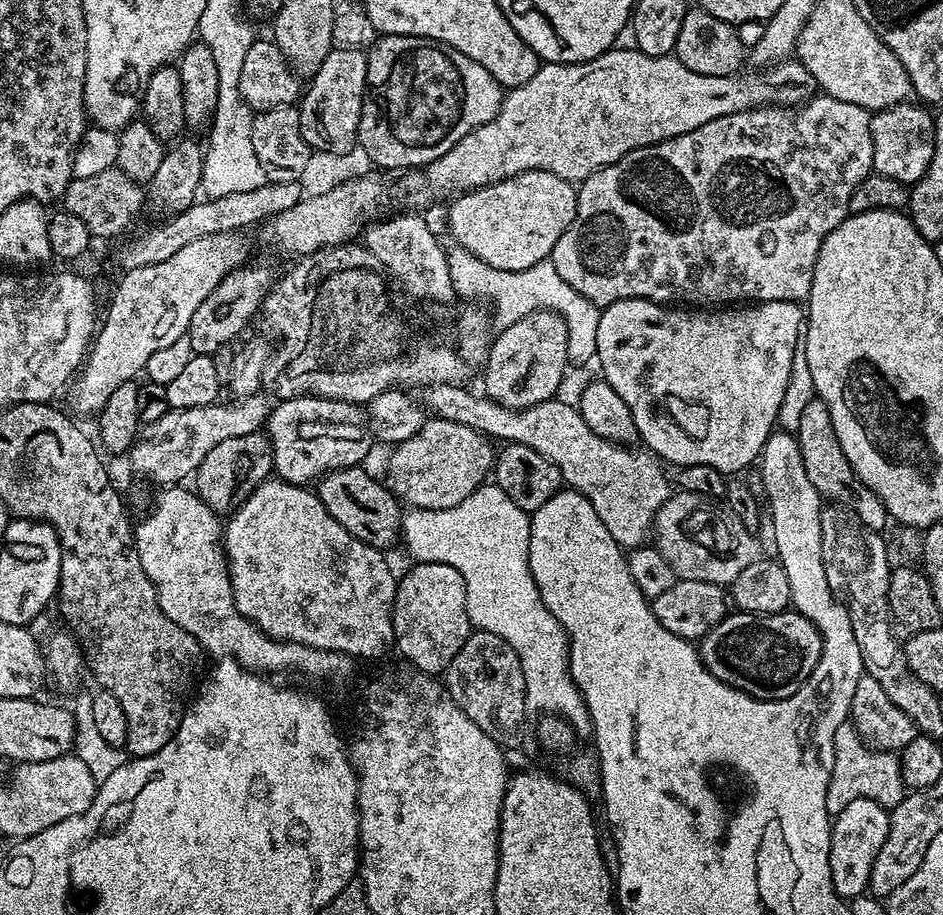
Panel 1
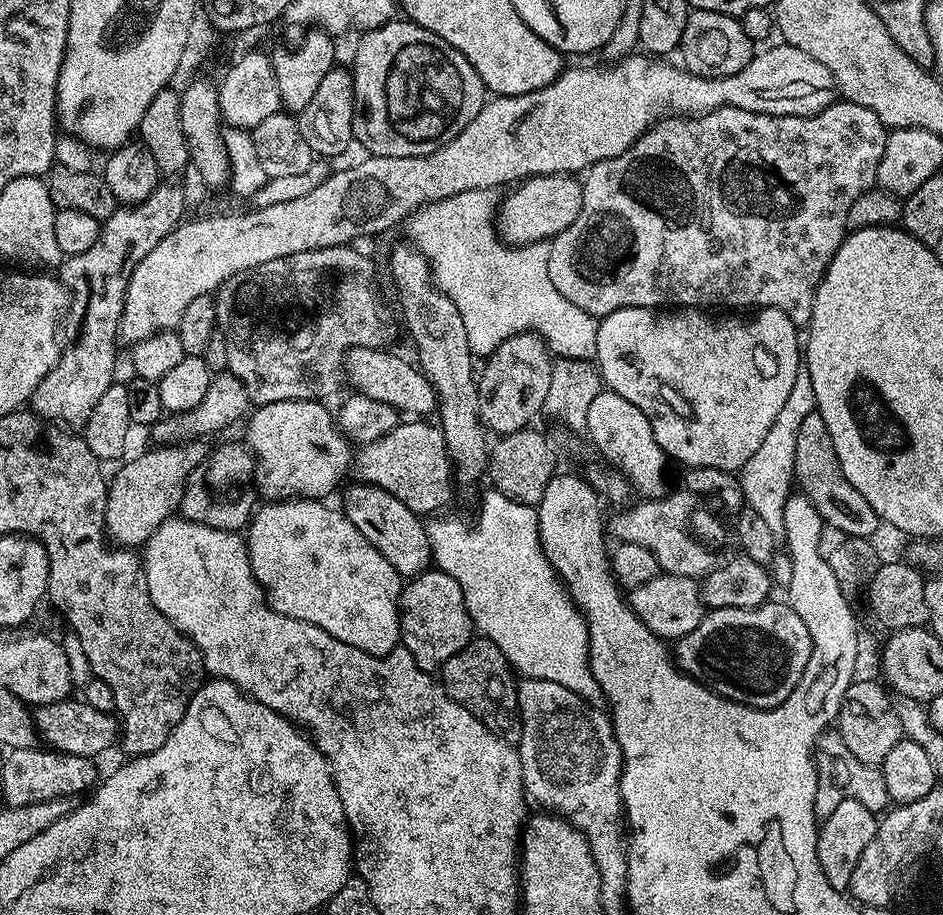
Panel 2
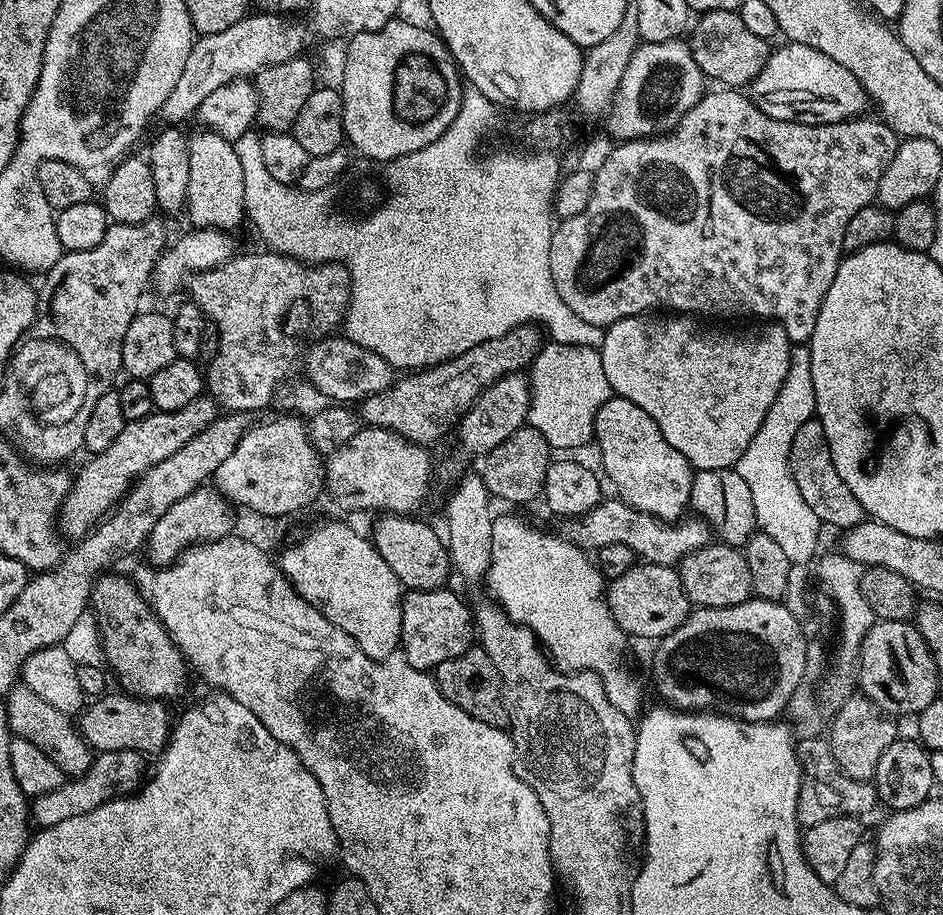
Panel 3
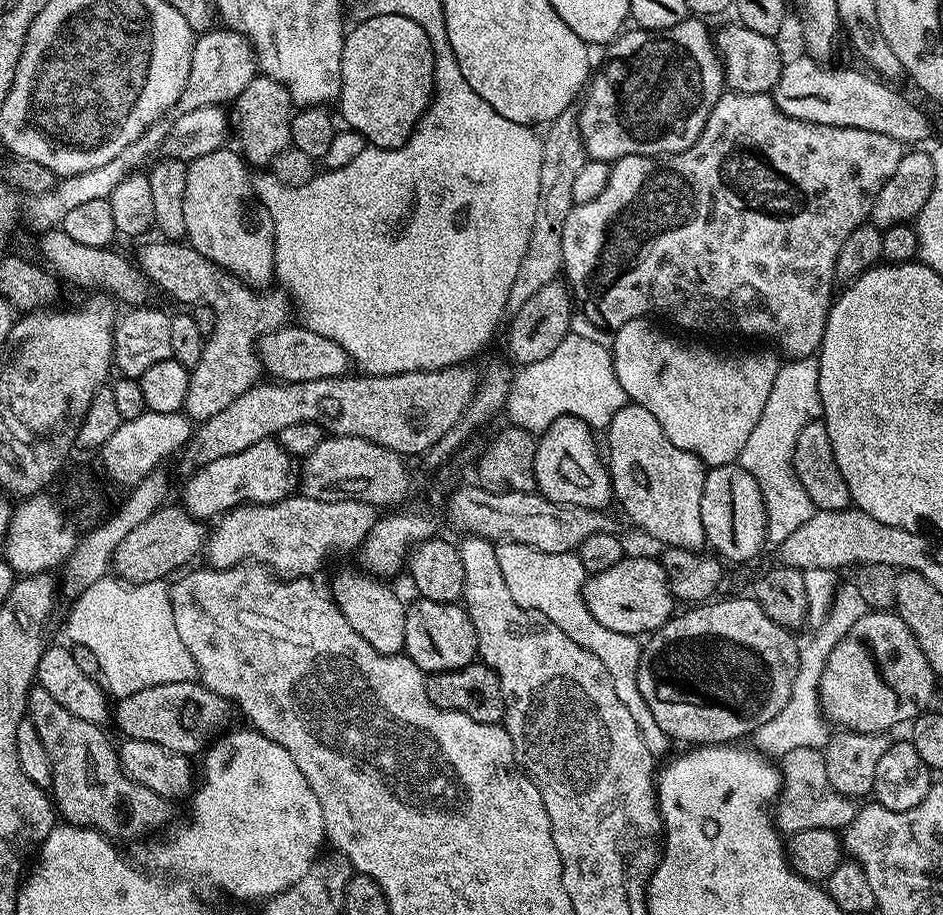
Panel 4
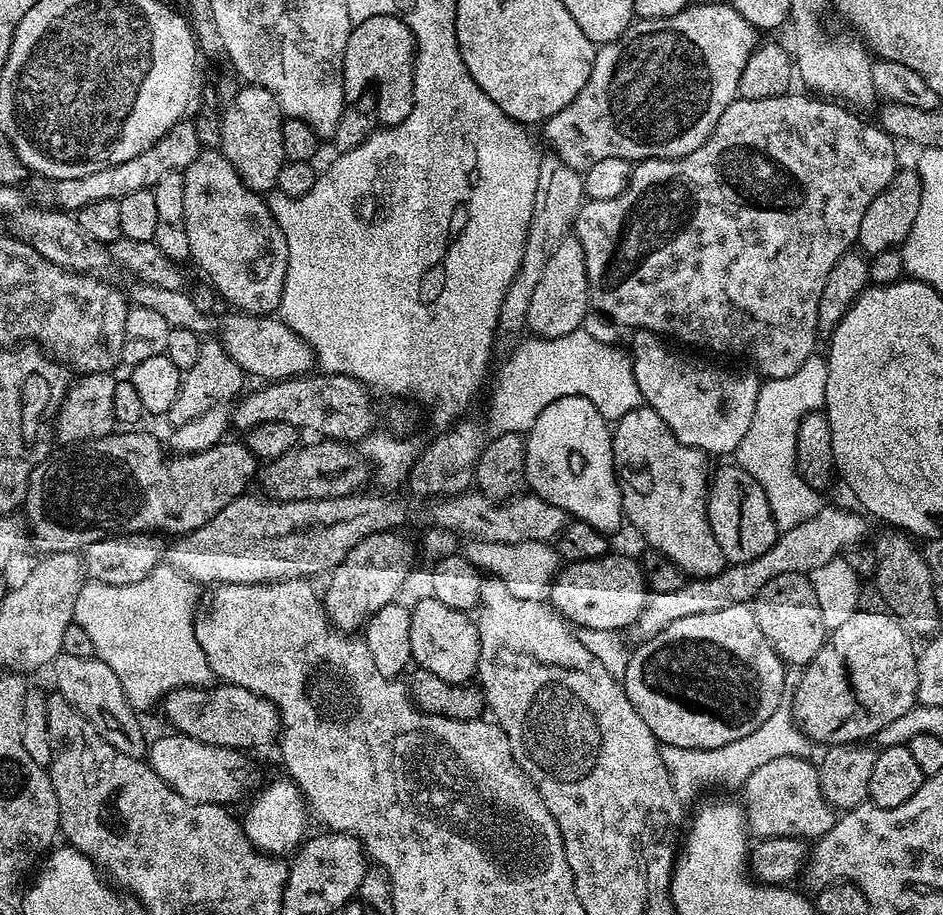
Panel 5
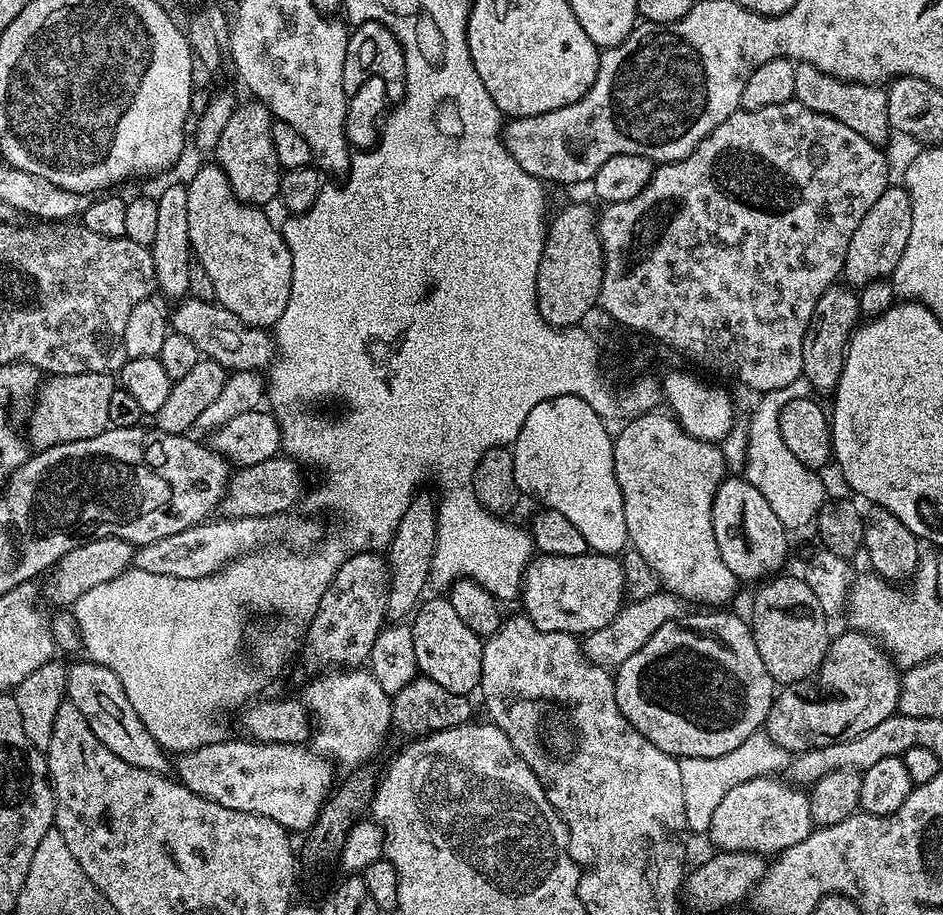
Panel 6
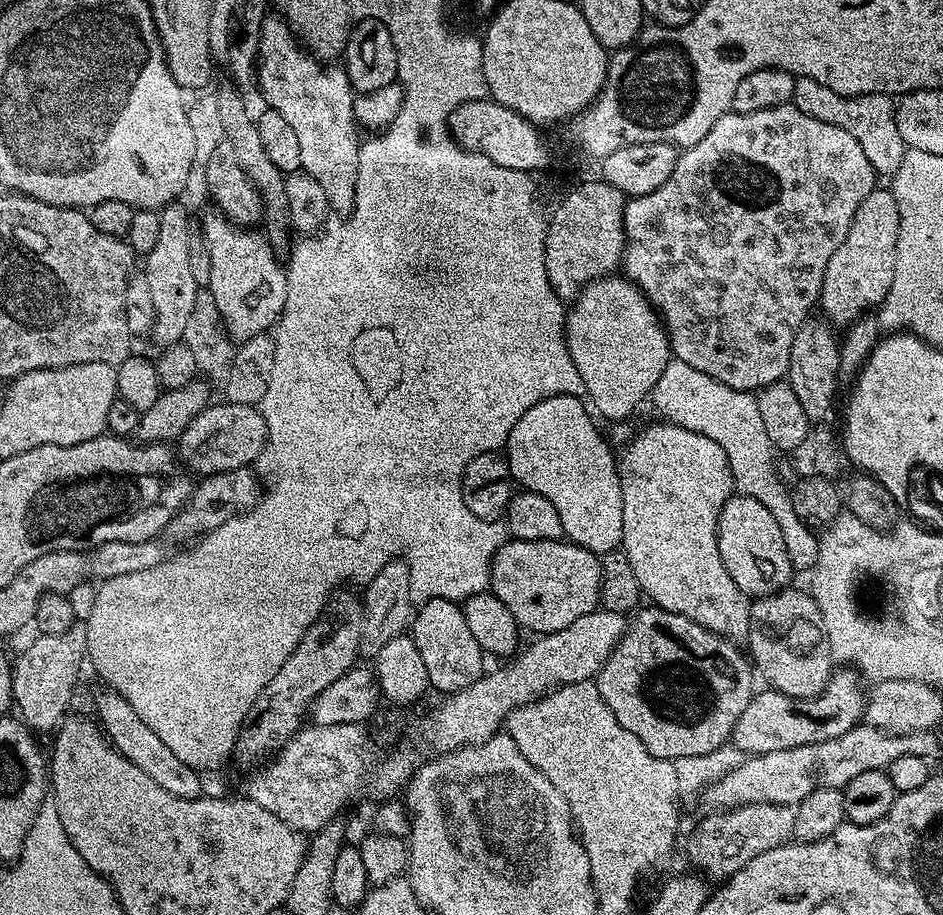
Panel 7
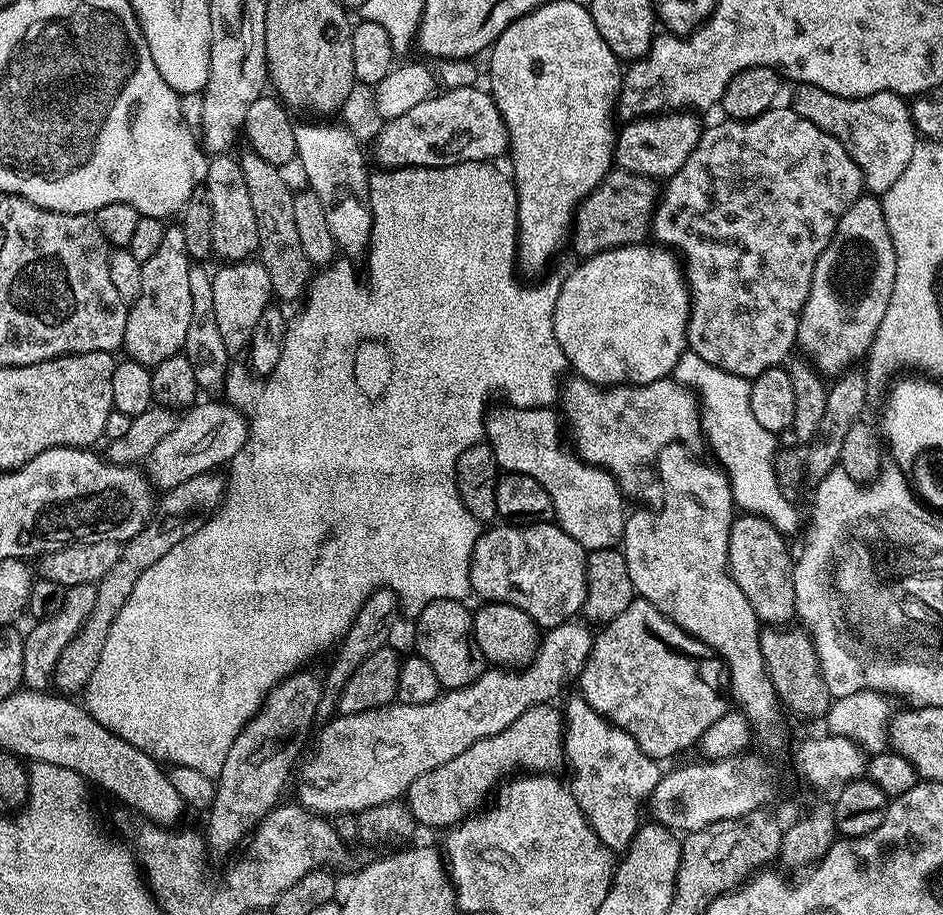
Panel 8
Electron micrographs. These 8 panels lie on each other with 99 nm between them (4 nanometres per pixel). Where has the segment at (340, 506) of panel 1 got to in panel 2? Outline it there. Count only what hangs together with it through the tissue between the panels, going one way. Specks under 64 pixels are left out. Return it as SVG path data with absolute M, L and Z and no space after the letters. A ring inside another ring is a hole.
M352 482L346 488L343 489L344 516L354 522L354 526L358 526L362 538L366 538L366 542L370 542L370 546L374 546L374 550L378 550L378 554L382 554L382 558L394 566L401 578L419 576L432 564L432 547L425 521L420 521L423 519L414 510L410 510L406 502L394 498L394 494L386 494L386 490L373 484Z

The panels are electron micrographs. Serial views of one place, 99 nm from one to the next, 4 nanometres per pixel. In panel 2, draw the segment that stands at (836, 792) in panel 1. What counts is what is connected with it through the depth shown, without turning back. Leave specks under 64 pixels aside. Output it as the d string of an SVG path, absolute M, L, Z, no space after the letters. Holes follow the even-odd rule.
M826 730L816 742L814 753L816 773L818 774L818 792L814 794L814 810L817 817L823 818L834 814L835 808L848 799L862 802L866 810L880 814L889 807L886 778L882 778L879 767L875 764L858 762L850 750L846 750L846 742L842 742L839 730Z

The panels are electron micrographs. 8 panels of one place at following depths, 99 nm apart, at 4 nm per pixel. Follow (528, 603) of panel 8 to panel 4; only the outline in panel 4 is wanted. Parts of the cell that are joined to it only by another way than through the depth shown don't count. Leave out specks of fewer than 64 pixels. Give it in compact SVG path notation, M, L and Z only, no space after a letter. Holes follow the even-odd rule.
M628 554L616 565L610 566L610 570L589 575L584 581L584 601L590 614L594 614L594 618L606 626L606 630L637 638L657 632L674 615L674 597L668 585L666 570L659 559L652 557L651 560L648 556Z

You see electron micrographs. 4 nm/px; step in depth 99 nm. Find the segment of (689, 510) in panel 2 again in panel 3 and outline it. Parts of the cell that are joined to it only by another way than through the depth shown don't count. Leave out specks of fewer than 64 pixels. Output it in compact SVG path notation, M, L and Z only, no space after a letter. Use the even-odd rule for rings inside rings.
M619 498L601 499L599 504L593 504L590 510L586 510L580 516L569 516L563 521L564 524L558 528L559 535L563 536L576 548L585 550L599 550L606 546L630 546L630 550L634 550L634 554L641 561L650 564L666 564L669 566L679 565L681 558L686 554L690 554L694 550L704 548L710 543L710 529L705 520L701 520L695 514L685 515L679 520L671 522L667 520L659 520L657 516L651 516L648 512L642 510L634 510L634 506L630 506L627 502Z

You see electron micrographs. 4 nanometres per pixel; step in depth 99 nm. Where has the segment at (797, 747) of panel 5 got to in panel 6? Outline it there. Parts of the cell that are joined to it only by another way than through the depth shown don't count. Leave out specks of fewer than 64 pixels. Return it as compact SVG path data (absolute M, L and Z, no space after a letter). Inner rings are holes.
M759 730L742 745L718 758L683 757L679 764L682 775L683 800L686 802L687 829L692 833L707 833L714 807L718 806L725 794L742 782L775 773L774 770L789 765L790 754L778 746L765 731Z

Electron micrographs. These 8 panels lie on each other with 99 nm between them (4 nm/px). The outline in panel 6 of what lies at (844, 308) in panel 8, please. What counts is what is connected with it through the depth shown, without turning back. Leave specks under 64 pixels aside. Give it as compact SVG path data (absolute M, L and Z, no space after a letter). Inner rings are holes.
M890 186L866 210L862 222L858 222L858 230L854 230L854 238L850 238L850 246L844 259L843 279L852 286L863 286L875 280L887 280L902 258L902 250L906 250L906 238L910 238L912 225L912 199L908 197L908 189L903 186Z

